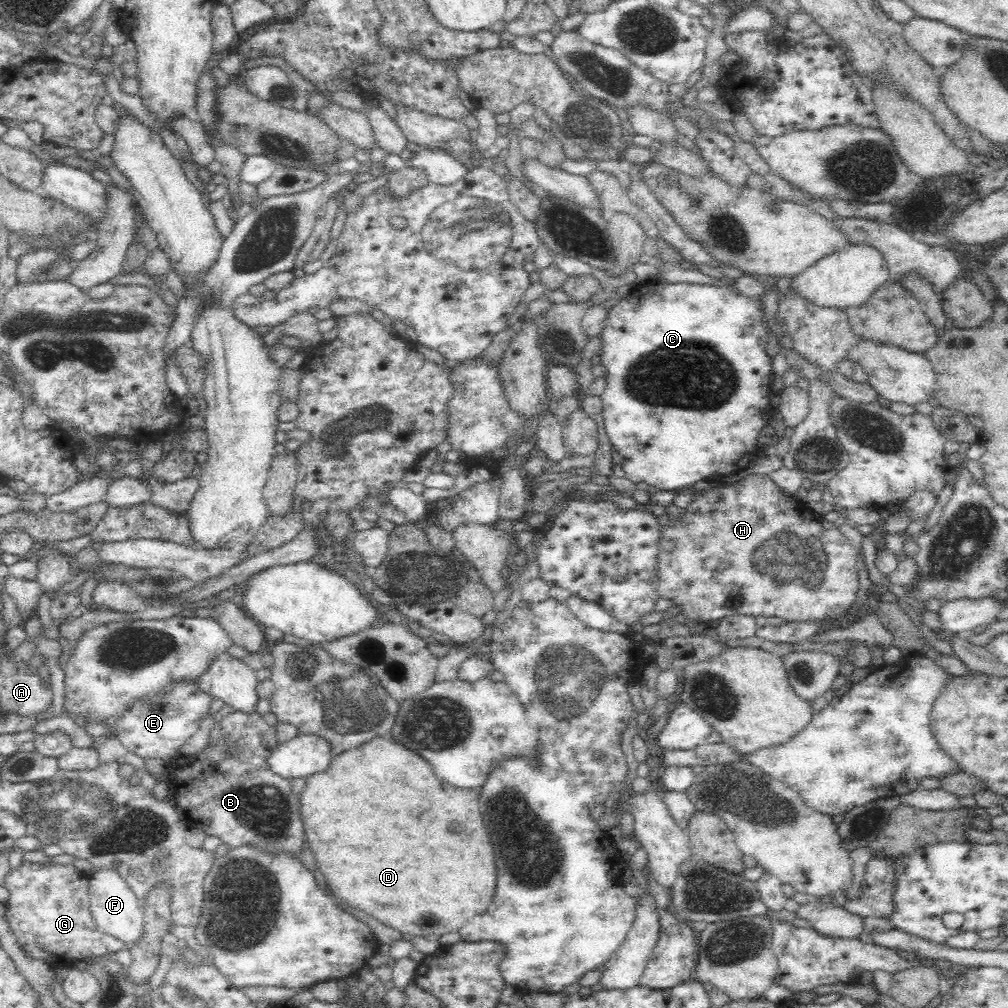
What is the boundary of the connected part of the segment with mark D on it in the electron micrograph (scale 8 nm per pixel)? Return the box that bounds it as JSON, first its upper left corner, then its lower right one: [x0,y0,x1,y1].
[299,737,496,938]

